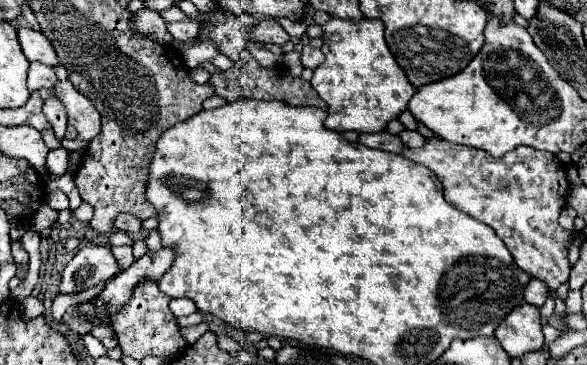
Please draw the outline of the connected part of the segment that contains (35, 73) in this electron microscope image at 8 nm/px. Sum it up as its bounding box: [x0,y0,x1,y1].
[28,62,58,90]

